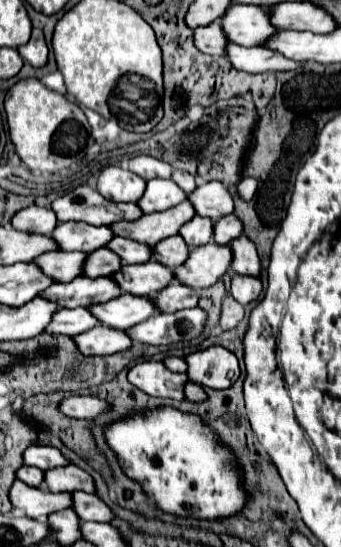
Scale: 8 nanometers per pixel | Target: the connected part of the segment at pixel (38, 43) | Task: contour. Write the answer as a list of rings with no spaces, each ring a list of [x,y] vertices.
[[[33,28],[33,34],[31,34],[31,40],[23,46],[17,48],[17,52],[21,54],[21,58],[25,62],[29,62],[31,66],[35,68],[41,68],[47,64],[47,58],[49,58],[49,48],[45,44],[45,38],[43,38],[43,32],[39,28]]]

